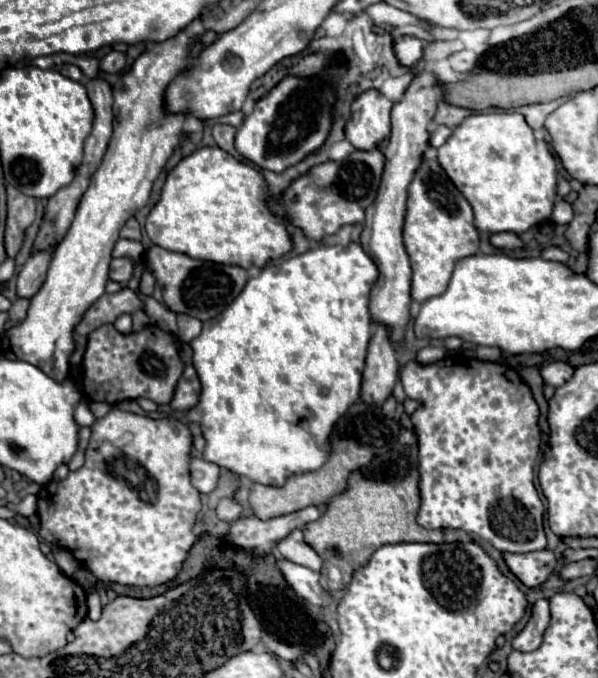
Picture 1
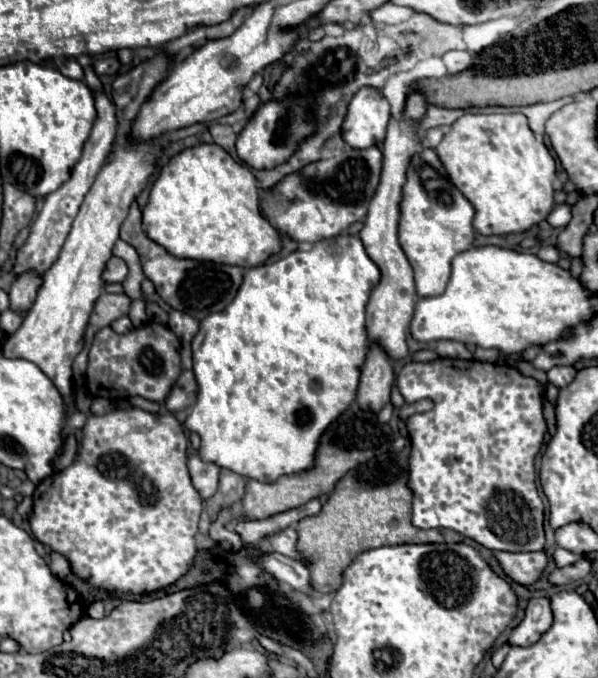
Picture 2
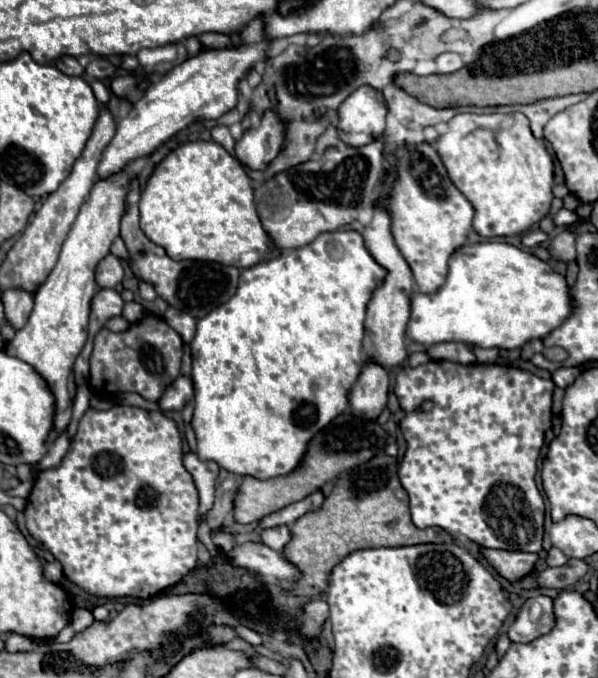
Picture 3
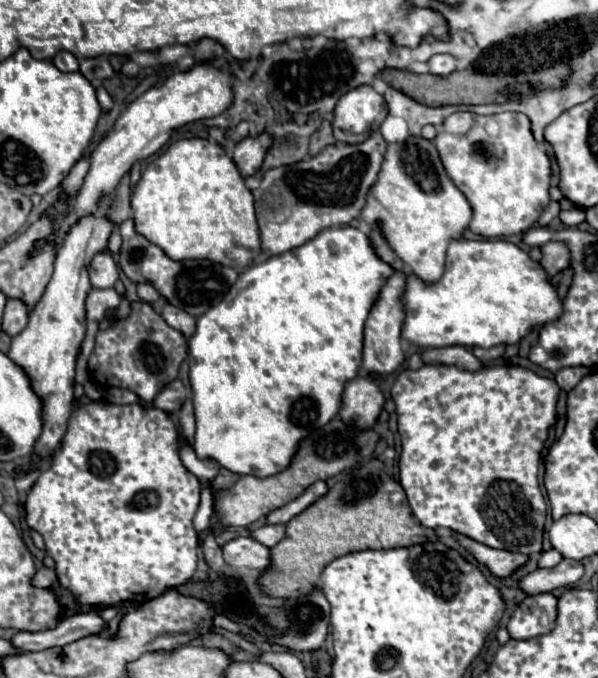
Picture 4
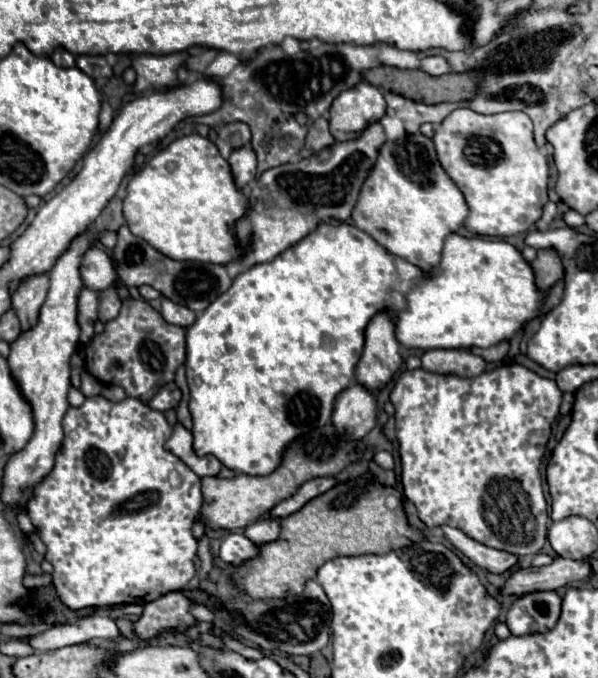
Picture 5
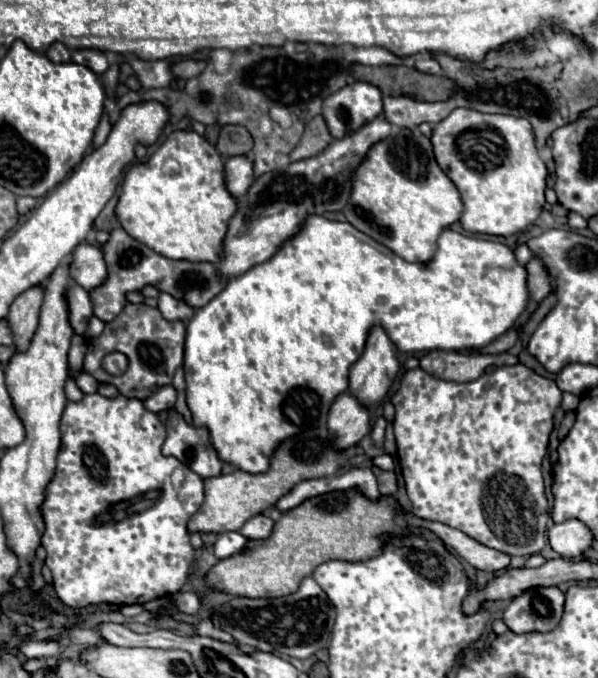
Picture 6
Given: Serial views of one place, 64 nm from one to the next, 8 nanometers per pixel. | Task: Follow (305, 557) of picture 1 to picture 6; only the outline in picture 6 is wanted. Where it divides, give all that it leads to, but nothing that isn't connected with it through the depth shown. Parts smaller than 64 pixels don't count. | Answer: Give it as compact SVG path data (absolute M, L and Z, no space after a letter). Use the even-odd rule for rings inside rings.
M258 514L240 528L240 534L246 536L248 540L266 540L272 534L272 528L274 528L274 520L264 514Z

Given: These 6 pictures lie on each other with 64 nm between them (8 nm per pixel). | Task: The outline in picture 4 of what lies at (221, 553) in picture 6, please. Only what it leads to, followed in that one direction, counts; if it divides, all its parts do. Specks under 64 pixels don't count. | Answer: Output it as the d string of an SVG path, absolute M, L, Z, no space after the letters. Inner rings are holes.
M240 536L236 540L230 540L222 546L224 560L234 568L252 568L256 572L266 572L272 564L270 550L264 544L258 544L258 540Z

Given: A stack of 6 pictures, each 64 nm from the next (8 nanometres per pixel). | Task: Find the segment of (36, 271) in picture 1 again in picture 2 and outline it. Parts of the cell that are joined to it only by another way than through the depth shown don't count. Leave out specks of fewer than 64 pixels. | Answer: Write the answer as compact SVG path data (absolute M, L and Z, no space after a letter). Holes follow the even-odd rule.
M30 270L30 272L22 272L20 276L16 276L12 290L10 290L10 308L18 310L22 314L28 312L28 308L32 306L38 288L42 286L42 274Z

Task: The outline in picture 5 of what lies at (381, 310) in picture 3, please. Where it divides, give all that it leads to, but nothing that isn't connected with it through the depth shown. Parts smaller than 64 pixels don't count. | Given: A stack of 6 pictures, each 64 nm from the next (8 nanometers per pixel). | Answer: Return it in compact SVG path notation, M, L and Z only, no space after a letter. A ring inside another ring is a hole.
M378 312L366 326L364 354L356 366L356 380L368 390L380 390L402 366L396 322L388 312Z

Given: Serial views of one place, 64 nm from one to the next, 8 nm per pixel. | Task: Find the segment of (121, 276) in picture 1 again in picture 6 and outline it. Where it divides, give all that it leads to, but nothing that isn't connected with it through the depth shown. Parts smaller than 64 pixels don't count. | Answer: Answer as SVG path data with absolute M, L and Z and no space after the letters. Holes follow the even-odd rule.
M86 242L78 244L74 252L74 260L70 264L70 274L76 280L76 284L80 284L86 290L102 286L108 276L102 250L94 244L86 244Z

